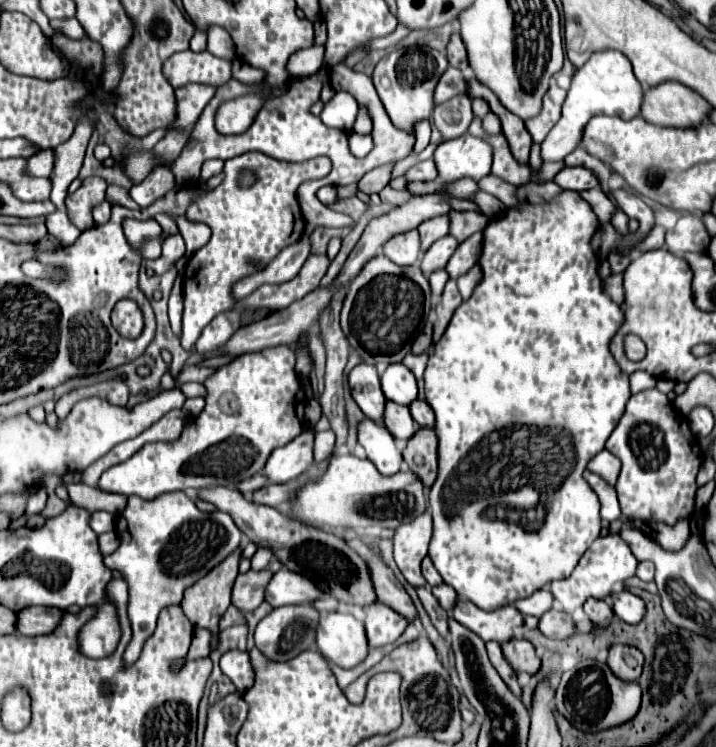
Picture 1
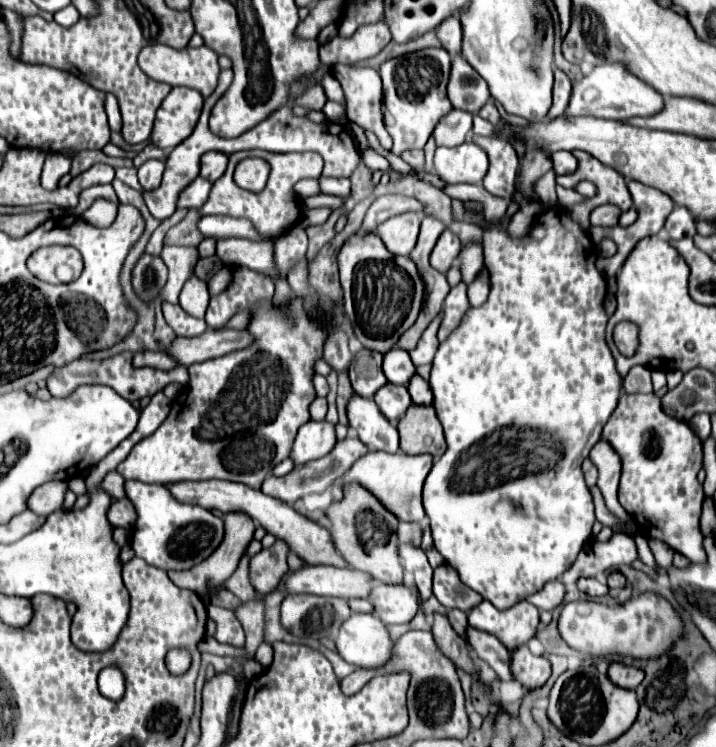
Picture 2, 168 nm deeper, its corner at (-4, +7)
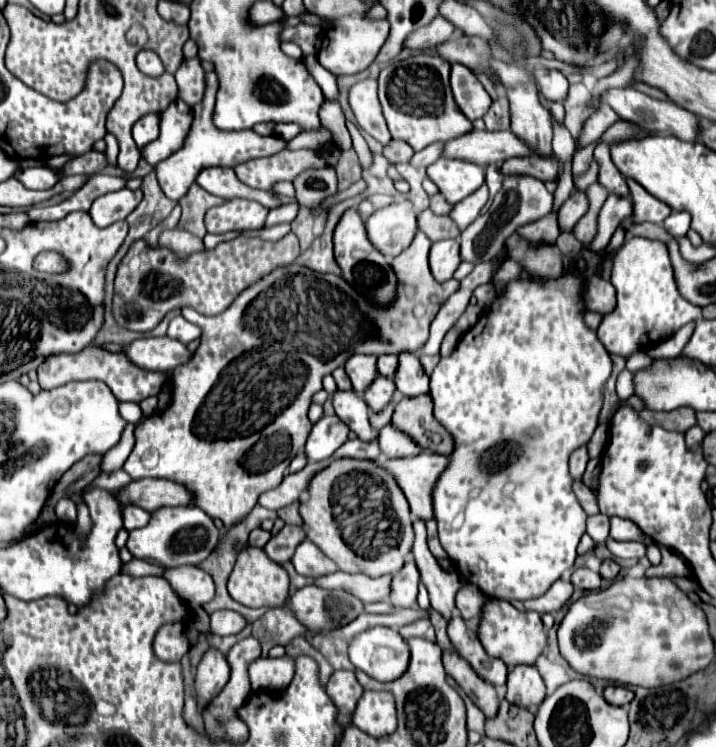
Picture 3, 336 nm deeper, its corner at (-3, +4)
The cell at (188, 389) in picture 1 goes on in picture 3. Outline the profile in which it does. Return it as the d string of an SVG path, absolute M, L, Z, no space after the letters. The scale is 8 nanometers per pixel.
M85 347L83 351L75 353L75 355L49 355L37 369L37 377L39 377L39 385L41 389L53 389L59 385L65 385L69 381L83 381L83 379L99 379L103 381L111 393L119 399L119 401L133 401L139 403L149 395L157 395L167 379L167 373L159 373L159 371L147 371L147 369L139 369L133 363L127 361L127 357L123 353L109 353L103 351L99 347Z

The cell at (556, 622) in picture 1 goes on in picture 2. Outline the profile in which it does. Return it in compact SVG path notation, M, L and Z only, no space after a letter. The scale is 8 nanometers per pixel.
M646 592L622 606L584 600L568 602L558 616L558 632L568 646L586 654L620 652L636 658L654 658L666 652L672 640L682 634L682 620L664 598Z

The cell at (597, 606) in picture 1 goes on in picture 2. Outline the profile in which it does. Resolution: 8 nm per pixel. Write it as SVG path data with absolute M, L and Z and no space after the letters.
M580 578L578 580L578 588L584 594L592 596L592 598L602 598L602 596L608 594L608 586L606 584L600 584L596 578Z

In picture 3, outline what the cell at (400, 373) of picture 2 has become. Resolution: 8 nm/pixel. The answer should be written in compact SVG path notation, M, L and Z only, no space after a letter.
M381 355L377 359L377 371L389 379L393 379L395 375L395 369L397 369L397 357L395 355Z

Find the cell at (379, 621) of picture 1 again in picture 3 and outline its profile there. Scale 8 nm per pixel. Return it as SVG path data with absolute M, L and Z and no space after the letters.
M407 559L403 569L393 575L393 591L391 591L389 603L395 609L413 607L413 603L417 601L417 587L419 587L419 583L421 583L419 569L415 567L413 559Z

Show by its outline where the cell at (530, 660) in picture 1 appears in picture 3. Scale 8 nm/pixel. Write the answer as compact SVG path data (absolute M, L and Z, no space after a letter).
M517 665L507 675L507 693L505 699L517 707L539 705L545 699L545 683L537 667Z

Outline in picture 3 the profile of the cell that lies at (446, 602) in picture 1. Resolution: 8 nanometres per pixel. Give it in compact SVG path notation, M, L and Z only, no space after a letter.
M467 583L459 589L459 593L455 597L455 603L457 603L457 609L459 609L461 617L465 621L471 621L471 619L481 615L485 599L487 597L483 595L483 591L479 591L479 587L475 587L473 583Z

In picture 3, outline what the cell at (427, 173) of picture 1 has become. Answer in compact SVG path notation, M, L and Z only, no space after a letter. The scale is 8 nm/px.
M391 139L385 147L383 147L383 157L387 159L387 161L391 161L391 163L407 163L409 159L411 159L411 155L413 155L413 149L407 145L407 143L403 143L403 141L397 141L397 139Z

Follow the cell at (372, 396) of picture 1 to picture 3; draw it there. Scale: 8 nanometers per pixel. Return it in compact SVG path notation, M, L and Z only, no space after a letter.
M353 355L345 363L345 371L353 383L355 393L363 395L363 391L377 377L377 365L375 363L377 363L377 355Z

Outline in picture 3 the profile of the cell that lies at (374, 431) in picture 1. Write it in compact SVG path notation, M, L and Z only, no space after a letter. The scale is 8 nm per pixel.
M335 391L333 393L333 407L341 421L347 423L351 431L357 433L359 439L371 441L379 437L379 431L371 429L369 425L369 407L361 395L355 391Z

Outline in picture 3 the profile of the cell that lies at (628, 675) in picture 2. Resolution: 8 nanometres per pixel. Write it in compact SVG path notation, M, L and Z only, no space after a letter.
M609 685L605 689L605 699L607 703L611 705L617 705L617 707L625 707L631 703L633 699L633 693L627 689L627 687L619 687L619 685Z

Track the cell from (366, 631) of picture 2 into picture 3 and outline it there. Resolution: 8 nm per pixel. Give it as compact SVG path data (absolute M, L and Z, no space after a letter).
M373 627L349 643L351 663L377 681L395 681L409 663L407 641L391 627Z

